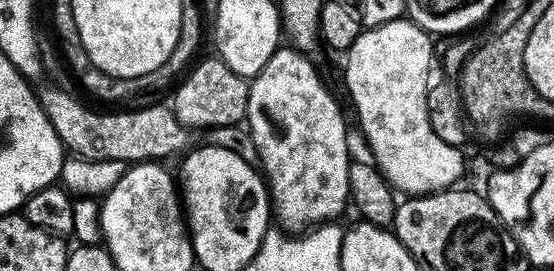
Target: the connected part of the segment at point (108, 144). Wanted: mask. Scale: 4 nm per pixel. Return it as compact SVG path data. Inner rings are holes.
M61 87L40 88L37 100L61 144L83 159L119 161L126 165L165 161L168 155L180 156L190 146L190 128L184 127L168 106L141 107L138 111L92 111Z

